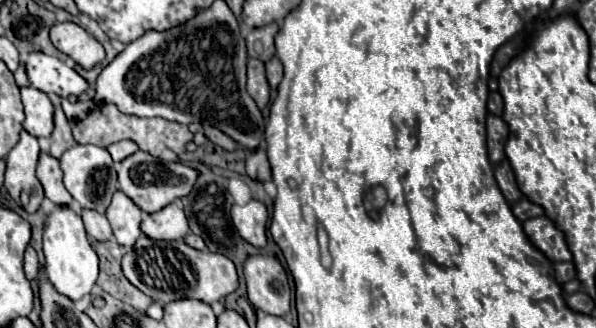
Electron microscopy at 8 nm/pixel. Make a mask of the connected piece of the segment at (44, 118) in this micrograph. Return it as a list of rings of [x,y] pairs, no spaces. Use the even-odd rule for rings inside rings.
[[[21,87],[21,101],[25,107],[25,131],[33,137],[49,137],[53,131],[53,105],[49,97],[35,87]]]

